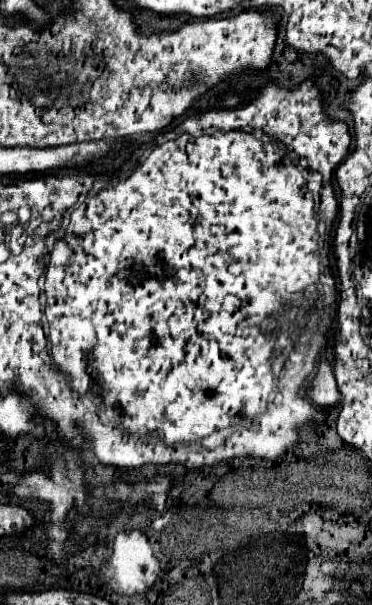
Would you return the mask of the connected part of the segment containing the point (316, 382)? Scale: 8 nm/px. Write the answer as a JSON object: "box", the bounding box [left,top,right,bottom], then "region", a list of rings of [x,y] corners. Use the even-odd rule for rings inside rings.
{"box":[309,360,341,408],"region":[[[327,360],[319,362],[319,370],[311,380],[309,400],[319,408],[339,408],[341,394],[337,390],[337,382],[333,376],[333,368]]]}

